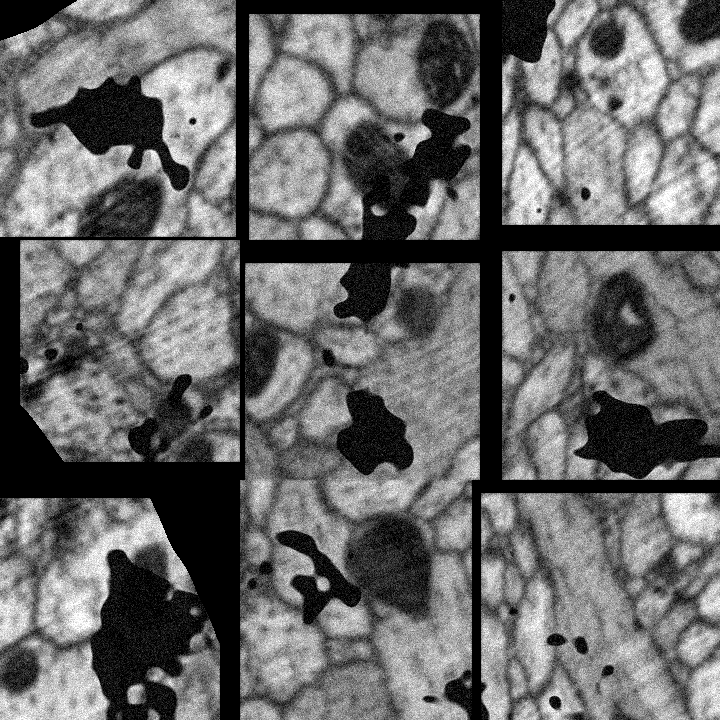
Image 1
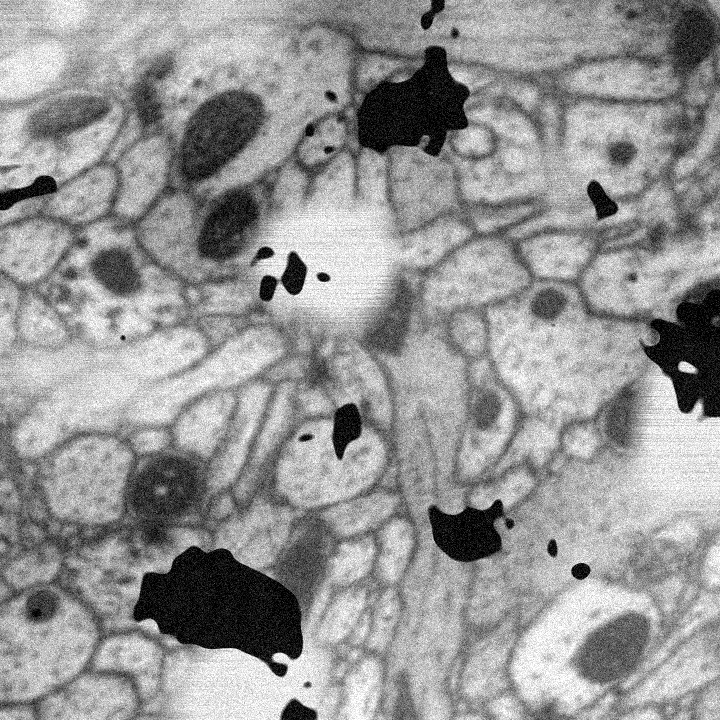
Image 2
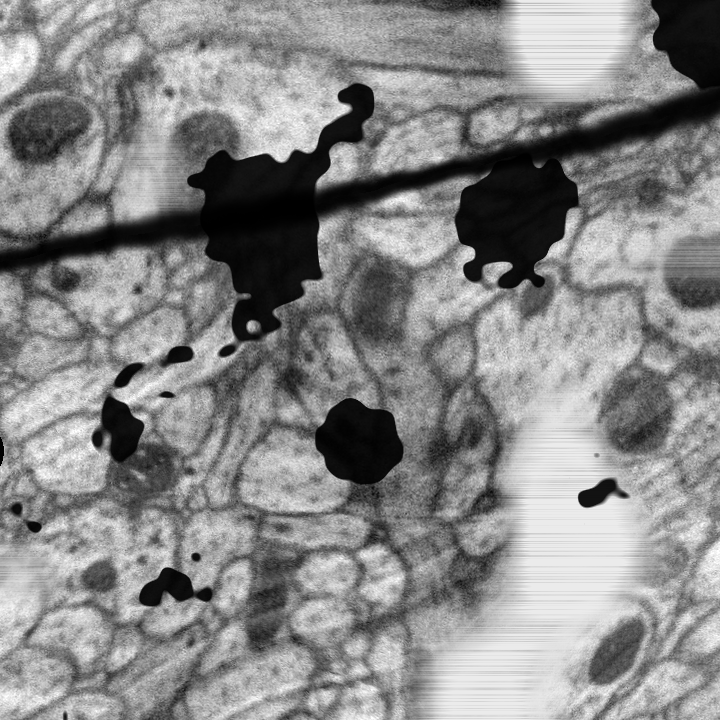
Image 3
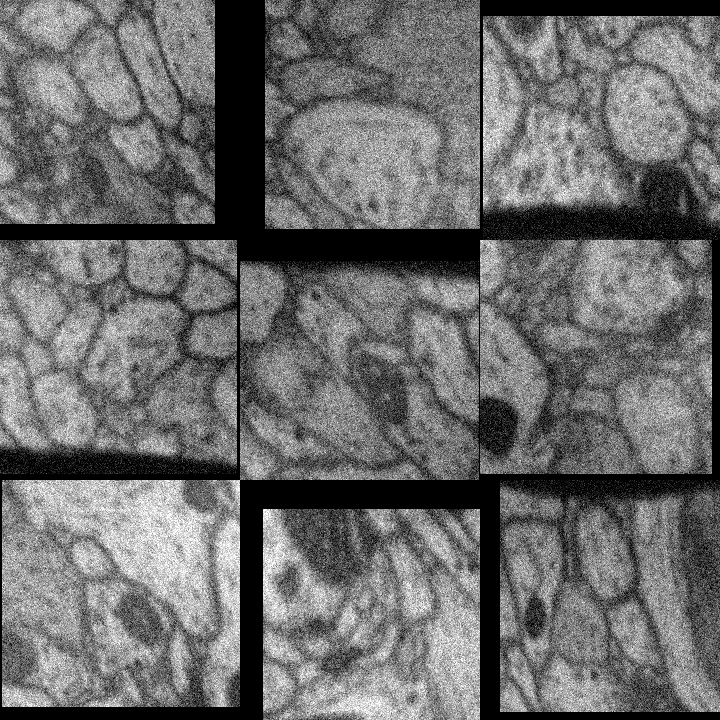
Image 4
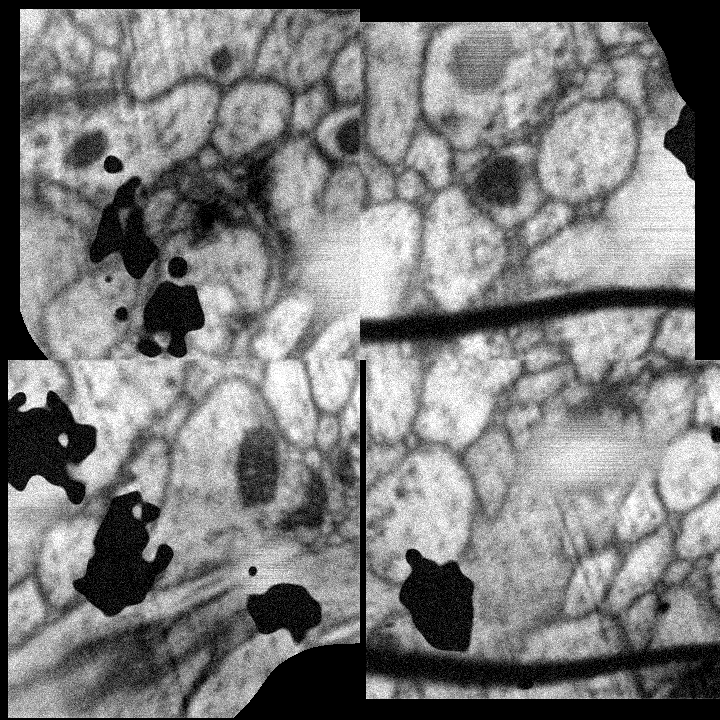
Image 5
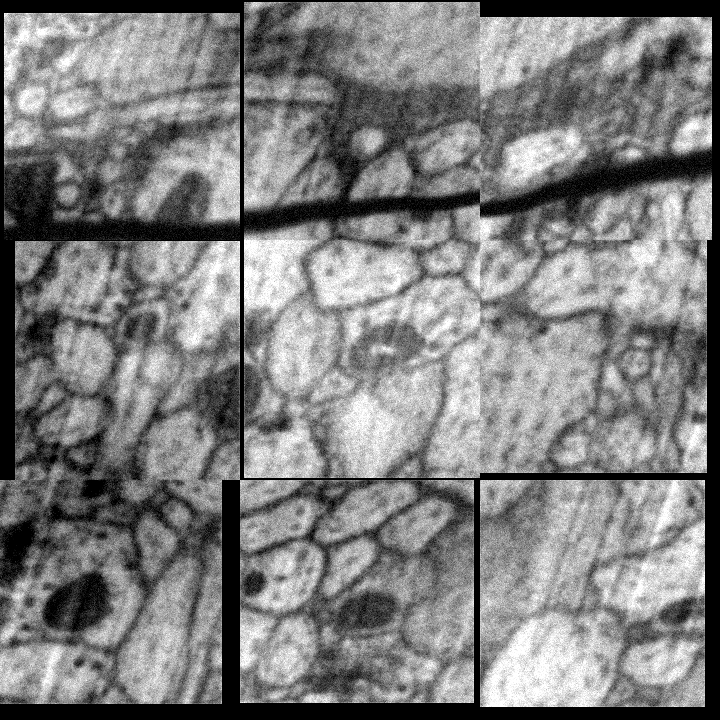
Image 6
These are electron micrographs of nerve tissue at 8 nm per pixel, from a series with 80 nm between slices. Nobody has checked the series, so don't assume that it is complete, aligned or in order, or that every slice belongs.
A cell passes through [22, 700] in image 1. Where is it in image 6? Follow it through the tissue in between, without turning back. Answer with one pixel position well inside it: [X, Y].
[499, 391]

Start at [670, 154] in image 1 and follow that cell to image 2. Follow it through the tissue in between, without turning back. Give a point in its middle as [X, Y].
[490, 267]

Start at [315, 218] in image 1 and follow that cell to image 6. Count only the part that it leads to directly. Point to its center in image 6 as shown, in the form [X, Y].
[82, 357]

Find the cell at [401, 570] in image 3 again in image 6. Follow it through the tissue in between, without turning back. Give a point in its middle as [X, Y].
[346, 563]

